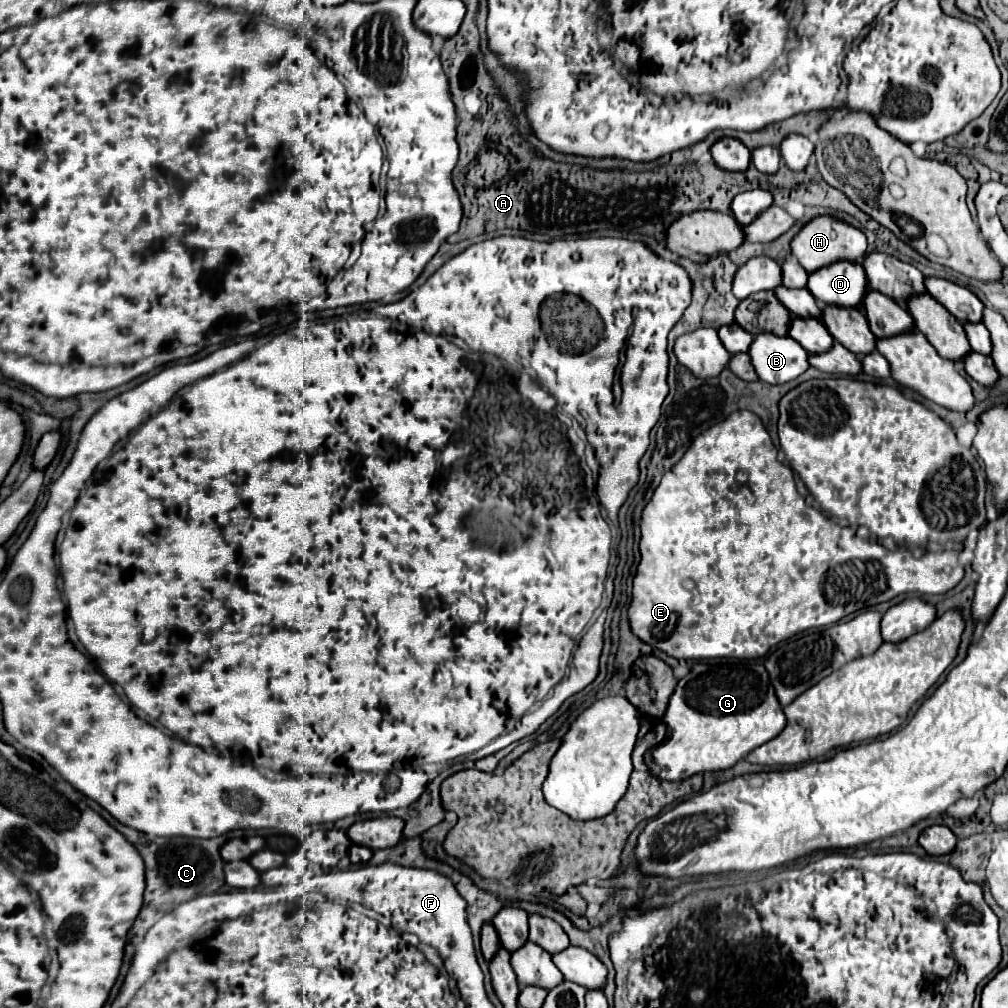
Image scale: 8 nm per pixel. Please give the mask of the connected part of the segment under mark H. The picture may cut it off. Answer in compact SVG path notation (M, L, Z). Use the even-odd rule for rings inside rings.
M817 216L809 220L791 240L791 252L807 272L813 272L835 260L861 262L865 256L865 250L867 250L865 234L859 228L853 228L851 224L839 218L831 218L831 216Z

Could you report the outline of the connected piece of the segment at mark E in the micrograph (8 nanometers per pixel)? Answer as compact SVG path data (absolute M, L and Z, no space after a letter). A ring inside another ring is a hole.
M737 410L723 422L717 422L709 430L701 432L689 446L689 450L683 454L681 462L673 466L671 472L665 472L661 484L657 486L651 502L643 510L643 520L641 520L641 562L637 566L637 576L633 580L633 600L629 606L629 620L633 632L647 644L665 650L669 656L675 658L693 658L693 660L703 660L703 658L763 658L767 650L781 640L803 632L807 628L815 626L827 626L835 624L837 620L863 610L871 608L879 602L887 602L899 594L945 594L953 586L957 586L963 578L963 566L959 564L959 554L963 552L965 546L957 546L953 550L927 550L923 556L915 558L907 548L899 546L895 550L887 550L879 542L869 542L849 526L839 526L833 518L821 514L817 508L807 506L805 498L797 492L793 472L789 466L781 464L777 460L777 450L757 418L757 414L749 410ZM683 580L693 580L695 586L691 590L683 588Z

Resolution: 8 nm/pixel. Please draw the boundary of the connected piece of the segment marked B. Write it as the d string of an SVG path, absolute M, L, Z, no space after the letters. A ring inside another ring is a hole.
M757 334L747 354L759 380L767 384L785 384L809 368L809 354L789 336Z

